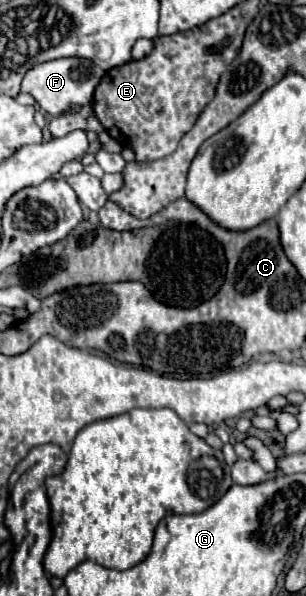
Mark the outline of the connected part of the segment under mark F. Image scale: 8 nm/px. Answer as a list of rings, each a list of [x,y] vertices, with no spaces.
[[[57,58],[57,60],[41,62],[31,70],[27,70],[21,82],[21,92],[31,94],[37,100],[37,104],[51,116],[59,116],[81,104],[91,104],[93,90],[97,82],[101,82],[103,74],[105,72],[87,58]]]

